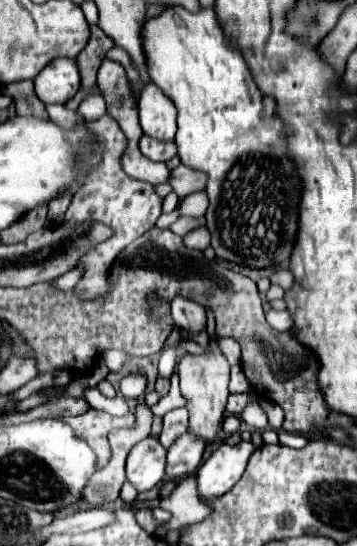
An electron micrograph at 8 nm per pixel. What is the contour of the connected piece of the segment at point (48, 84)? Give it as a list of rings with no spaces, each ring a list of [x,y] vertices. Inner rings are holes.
[[[74,59],[50,61],[34,79],[36,95],[42,103],[66,103],[80,89],[80,71]]]

